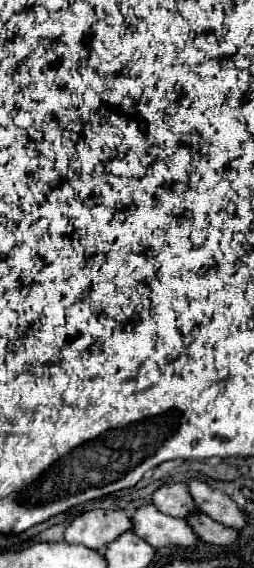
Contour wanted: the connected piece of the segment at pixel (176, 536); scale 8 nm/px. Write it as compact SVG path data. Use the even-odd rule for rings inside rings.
M152 503L138 507L130 519L132 519L132 533L150 543L152 547L162 545L192 547L200 541L184 519L164 515L156 511Z

